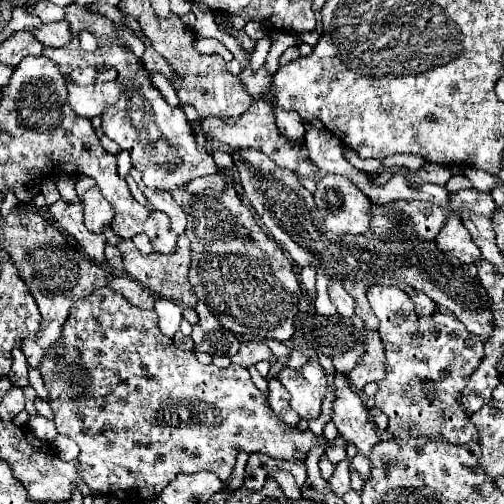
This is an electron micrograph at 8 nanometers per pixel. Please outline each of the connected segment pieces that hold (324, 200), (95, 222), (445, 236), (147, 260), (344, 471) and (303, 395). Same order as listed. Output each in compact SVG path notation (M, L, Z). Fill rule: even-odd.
M342 175L318 179L314 201L324 217L326 229L334 235L362 235L368 231L370 199L350 179Z
M92 187L82 195L82 205L84 205L84 223L94 233L100 233L102 227L110 225L110 221L114 219L114 207L102 197L98 187Z
M450 213L440 235L436 237L440 249L448 249L448 253L456 253L464 263L476 263L482 259L480 249L474 245L468 229L462 225L462 219L456 213Z
M180 235L178 239L178 251L172 253L172 255L156 255L156 253L150 253L150 255L140 255L138 249L134 247L134 243L130 239L120 239L118 241L118 249L120 249L120 255L122 255L122 261L124 261L124 269L130 273L132 279L136 279L138 283L144 283L148 289L152 289L154 293L158 293L160 297L164 299L172 299L172 301L178 301L186 307L196 307L198 299L194 295L194 291L190 289L190 283L188 283L188 273L186 273L186 267L188 267L188 257L190 257L190 241L186 235Z
M340 461L332 473L332 477L328 479L330 489L342 497L346 491L350 491L350 461Z
M308 361L302 369L294 371L290 367L286 367L278 379L282 381L282 385L290 391L290 407L304 419L314 419L320 415L320 405L324 401L324 393L326 393L326 373L322 369L322 365L318 361Z

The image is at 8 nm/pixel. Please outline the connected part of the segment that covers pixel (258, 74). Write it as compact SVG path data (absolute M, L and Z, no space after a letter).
M246 65L240 73L240 81L254 99L266 97L272 89L272 75L266 71L266 67L260 67L258 71L252 71L250 65Z

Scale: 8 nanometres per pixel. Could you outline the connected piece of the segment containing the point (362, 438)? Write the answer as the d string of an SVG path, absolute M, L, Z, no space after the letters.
M336 373L336 401L332 411L332 421L336 423L340 435L348 443L354 443L360 455L370 459L372 449L380 443L374 431L376 423L370 419L362 399L348 387L346 377L342 373Z

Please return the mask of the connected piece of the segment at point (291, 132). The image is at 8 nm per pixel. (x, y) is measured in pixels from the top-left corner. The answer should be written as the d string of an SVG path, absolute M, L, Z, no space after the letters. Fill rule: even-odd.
M272 105L274 109L274 115L276 115L276 127L278 131L288 139L288 141L294 141L294 143L304 143L304 123L302 123L302 117L296 113L296 111L286 111L278 105Z

